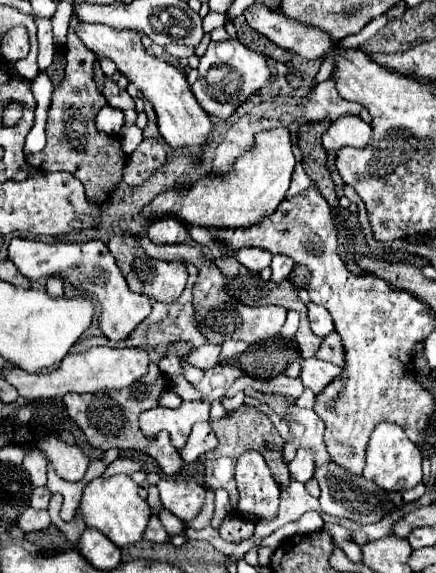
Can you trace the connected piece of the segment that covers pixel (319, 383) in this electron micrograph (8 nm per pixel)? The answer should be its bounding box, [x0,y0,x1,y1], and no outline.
[299,357,341,393]

